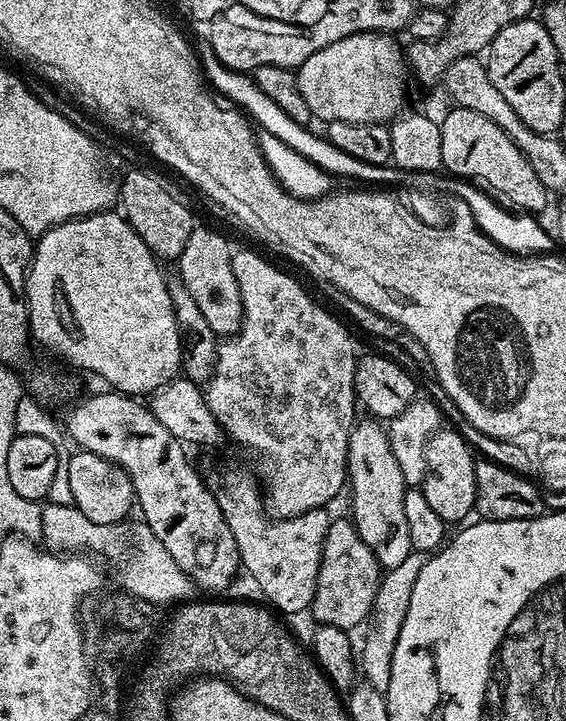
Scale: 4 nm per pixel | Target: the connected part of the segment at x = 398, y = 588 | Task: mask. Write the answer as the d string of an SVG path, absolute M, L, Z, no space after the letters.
M411 552L399 566L387 569L380 577L378 594L372 603L372 614L367 621L368 633L364 636L364 649L359 649L358 656L362 661L362 676L367 683L374 686L374 690L387 693L390 686L390 666L394 658L394 646L398 646L398 634L402 630L402 622L406 622L406 609L410 606L410 590L414 590L414 581L418 578L418 570L422 570L426 556L423 552Z

